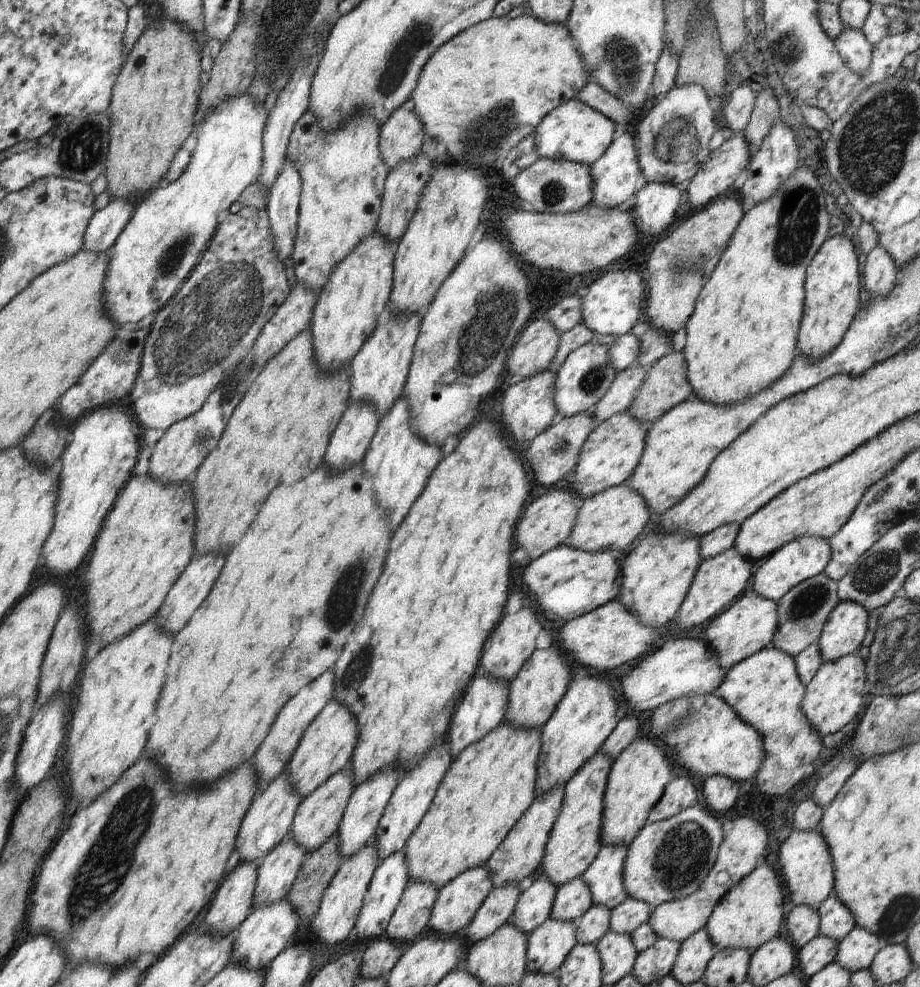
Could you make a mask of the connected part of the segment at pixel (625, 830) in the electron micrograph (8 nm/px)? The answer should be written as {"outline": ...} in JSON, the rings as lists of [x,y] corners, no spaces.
{"outline":[[[635,738],[618,758],[613,760],[603,798],[600,840],[603,845],[628,847],[647,824],[650,811],[665,794],[665,786],[672,778],[672,768],[664,746],[654,738]]]}

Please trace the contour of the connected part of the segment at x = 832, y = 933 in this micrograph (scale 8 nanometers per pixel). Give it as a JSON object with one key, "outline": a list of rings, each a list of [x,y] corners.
{"outline":[[[833,894],[821,902],[817,911],[822,936],[840,942],[856,927],[852,913]]]}

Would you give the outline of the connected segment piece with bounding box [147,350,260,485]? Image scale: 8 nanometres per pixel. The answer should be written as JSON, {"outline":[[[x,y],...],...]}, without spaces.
{"outline":[[[251,350],[244,362],[240,362],[234,371],[229,371],[225,375],[225,379],[208,395],[206,402],[198,412],[174,423],[168,430],[165,430],[164,436],[153,446],[153,452],[149,459],[147,475],[151,479],[156,479],[163,485],[189,482],[190,474],[194,474],[204,462],[208,453],[216,448],[216,444],[218,444],[233,410],[238,406],[238,403],[260,372],[260,369],[256,369],[251,364],[249,358],[252,353]]]}

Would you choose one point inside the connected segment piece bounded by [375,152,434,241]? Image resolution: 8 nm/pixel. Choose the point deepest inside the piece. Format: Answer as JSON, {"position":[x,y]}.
{"position":[403,186]}

